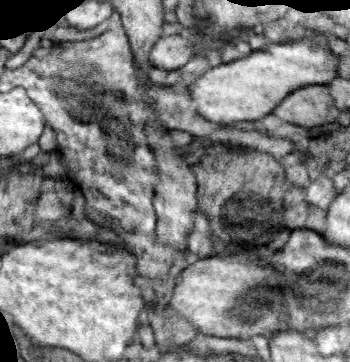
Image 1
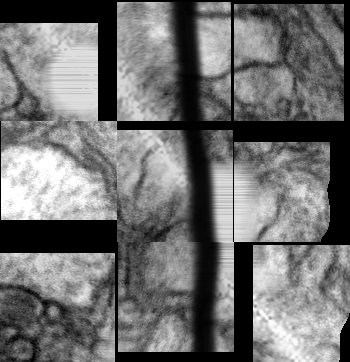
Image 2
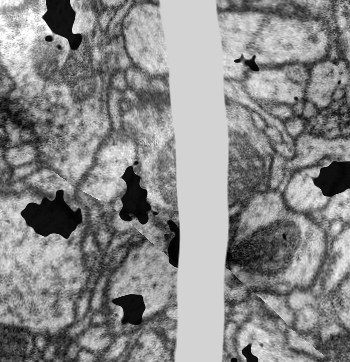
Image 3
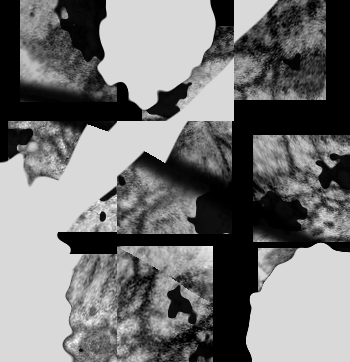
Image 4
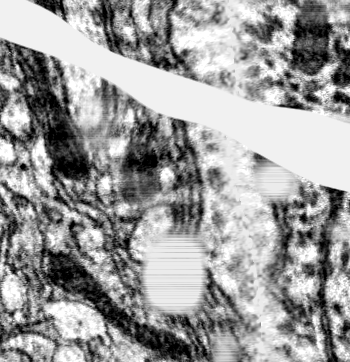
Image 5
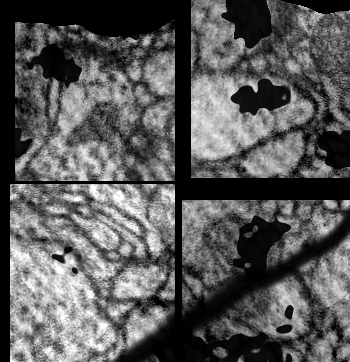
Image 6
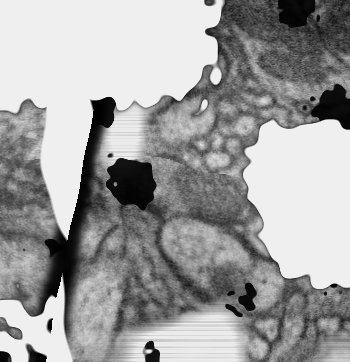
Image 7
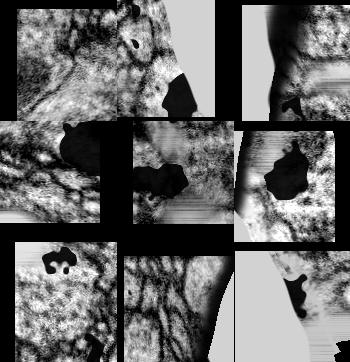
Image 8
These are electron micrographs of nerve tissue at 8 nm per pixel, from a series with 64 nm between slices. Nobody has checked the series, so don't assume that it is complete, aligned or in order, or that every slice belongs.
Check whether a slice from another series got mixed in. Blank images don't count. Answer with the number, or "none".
5

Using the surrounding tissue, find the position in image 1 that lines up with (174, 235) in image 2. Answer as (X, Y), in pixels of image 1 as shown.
(191, 275)

